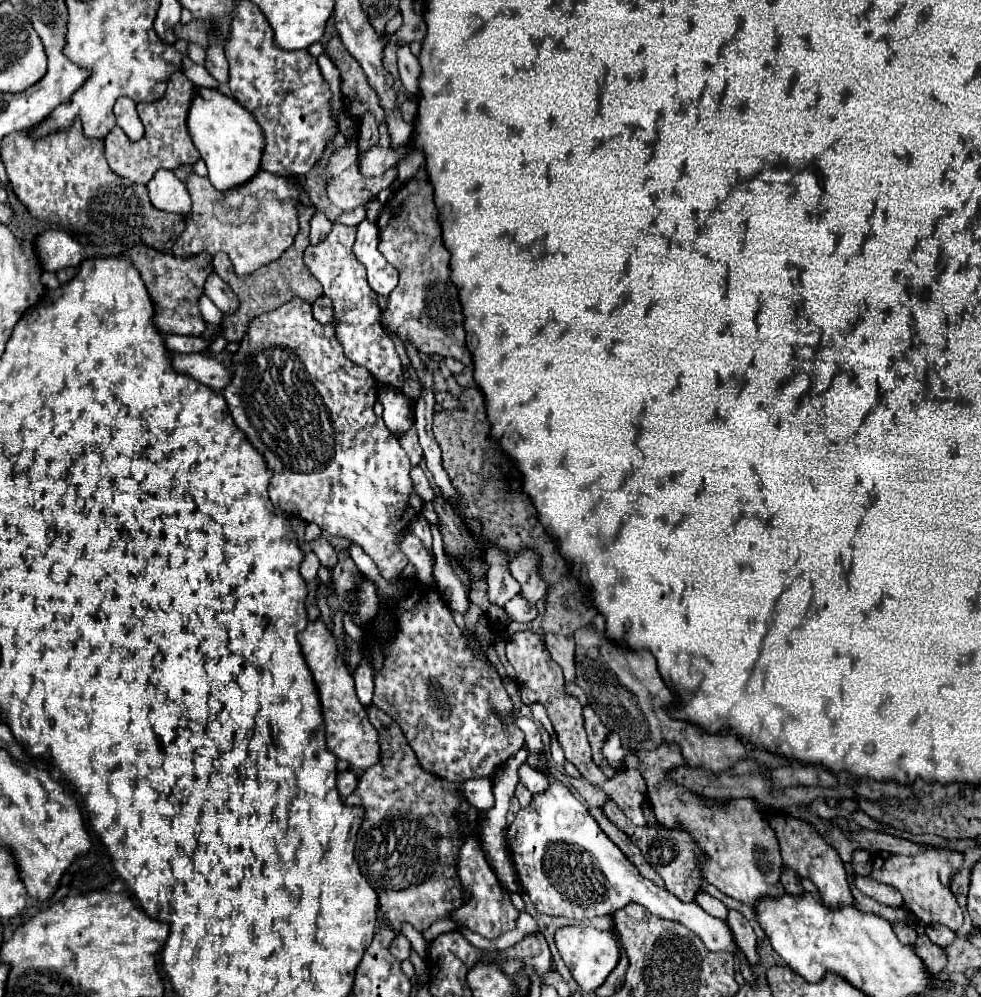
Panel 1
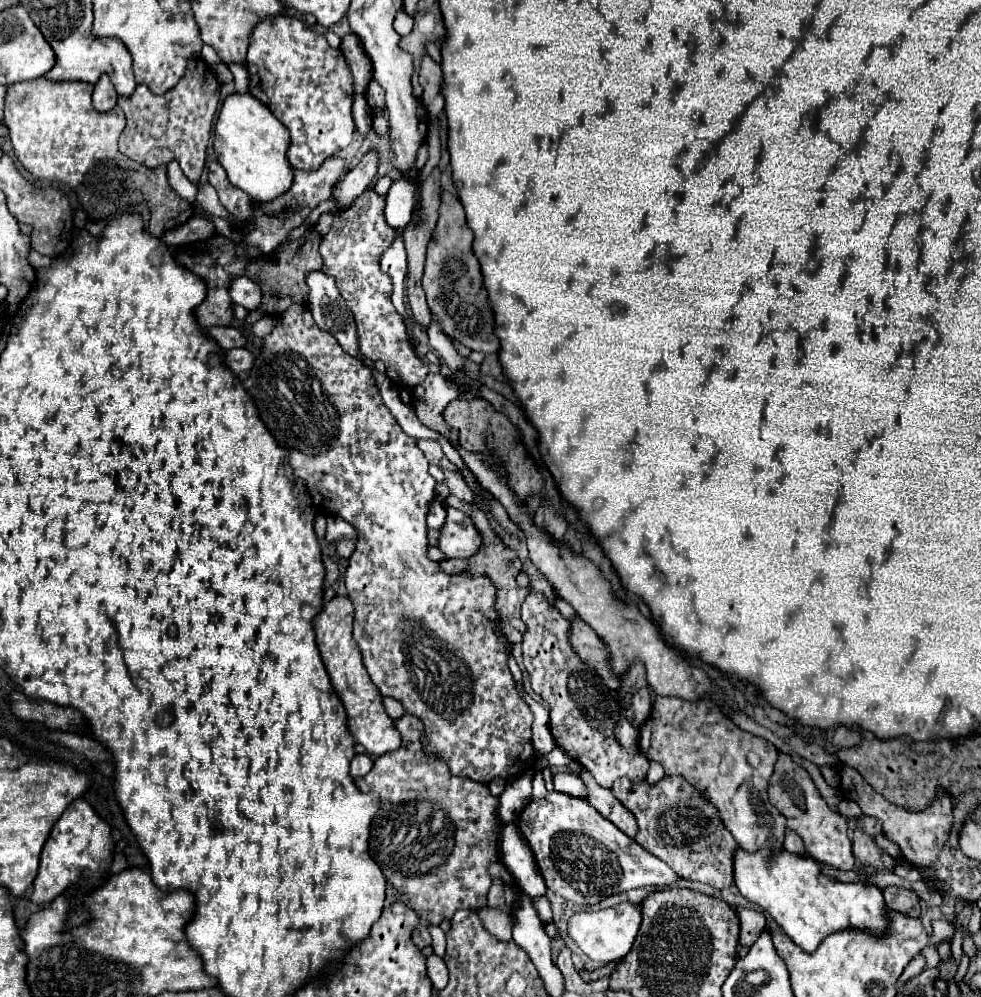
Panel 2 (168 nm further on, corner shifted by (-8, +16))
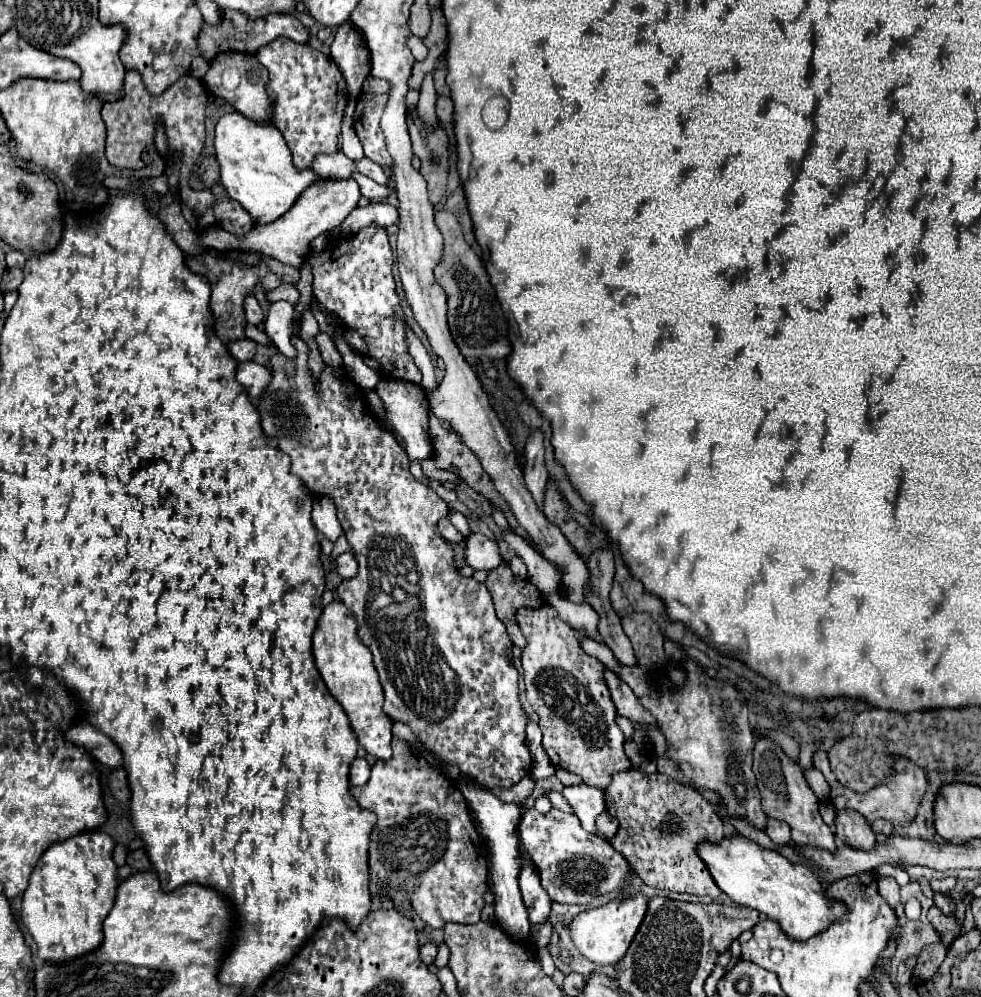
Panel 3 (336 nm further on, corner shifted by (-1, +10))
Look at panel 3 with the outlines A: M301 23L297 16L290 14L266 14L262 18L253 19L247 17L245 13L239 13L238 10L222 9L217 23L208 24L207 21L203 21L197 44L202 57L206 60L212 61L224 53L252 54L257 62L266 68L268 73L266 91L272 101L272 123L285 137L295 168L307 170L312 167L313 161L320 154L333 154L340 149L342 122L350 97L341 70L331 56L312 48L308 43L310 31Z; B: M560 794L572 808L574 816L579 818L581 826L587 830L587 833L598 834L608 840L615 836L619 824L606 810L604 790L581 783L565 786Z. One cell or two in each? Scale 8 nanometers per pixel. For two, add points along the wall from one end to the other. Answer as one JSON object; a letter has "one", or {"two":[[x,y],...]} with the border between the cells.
{"A":{"two":[[307,43],[279,35],[269,43],[261,45],[254,54]]},"B":{"two":[[605,810],[594,821],[594,826],[598,833]]}}

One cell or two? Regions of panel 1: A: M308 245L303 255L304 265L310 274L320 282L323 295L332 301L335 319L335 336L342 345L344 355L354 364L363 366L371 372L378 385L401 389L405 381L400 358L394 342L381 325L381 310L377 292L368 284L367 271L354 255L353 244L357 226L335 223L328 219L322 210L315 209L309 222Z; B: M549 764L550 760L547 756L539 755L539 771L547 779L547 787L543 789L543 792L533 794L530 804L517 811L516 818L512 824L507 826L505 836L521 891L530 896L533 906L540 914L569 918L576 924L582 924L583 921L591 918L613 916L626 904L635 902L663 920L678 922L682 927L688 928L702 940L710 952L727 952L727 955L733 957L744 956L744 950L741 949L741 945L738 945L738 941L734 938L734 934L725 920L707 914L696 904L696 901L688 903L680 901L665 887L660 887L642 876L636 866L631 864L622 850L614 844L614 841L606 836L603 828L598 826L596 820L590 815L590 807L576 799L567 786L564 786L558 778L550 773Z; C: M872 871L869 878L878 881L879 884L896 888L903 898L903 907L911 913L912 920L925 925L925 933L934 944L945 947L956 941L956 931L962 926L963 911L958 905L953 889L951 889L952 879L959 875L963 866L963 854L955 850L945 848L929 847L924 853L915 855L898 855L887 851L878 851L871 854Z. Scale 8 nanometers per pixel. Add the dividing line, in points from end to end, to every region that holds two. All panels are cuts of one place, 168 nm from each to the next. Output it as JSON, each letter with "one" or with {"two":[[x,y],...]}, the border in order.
{"A":{"two":[[333,224],[321,242],[311,245]]},"B":"one","C":{"two":[[925,926],[931,923],[941,923],[955,931]]}}

